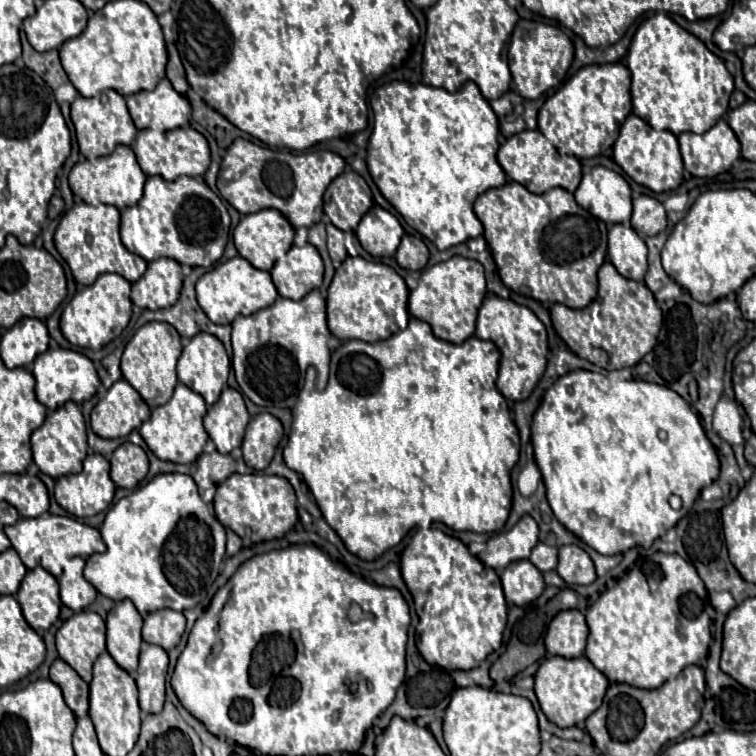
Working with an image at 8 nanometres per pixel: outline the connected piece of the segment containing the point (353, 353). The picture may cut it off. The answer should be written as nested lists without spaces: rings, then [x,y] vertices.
[[[412,318],[408,328],[390,336],[390,340],[378,340],[372,344],[362,340],[342,342],[332,354],[329,379],[324,390],[316,390],[316,370],[310,368],[306,372],[304,388],[300,390],[298,400],[292,409],[292,428],[290,428],[288,444],[284,448],[284,462],[288,468],[296,470],[304,478],[326,522],[336,530],[336,534],[342,538],[342,542],[352,554],[364,560],[374,560],[380,554],[384,554],[388,548],[396,546],[404,538],[404,534],[408,534],[410,528],[422,522],[444,522],[452,530],[472,530],[472,532],[502,530],[500,526],[506,524],[510,514],[510,504],[512,504],[510,470],[518,462],[520,438],[518,438],[518,428],[510,418],[506,400],[496,388],[498,362],[500,362],[500,352],[494,342],[486,342],[476,336],[470,336],[464,344],[456,346],[436,338],[432,334],[432,328],[426,322]]]

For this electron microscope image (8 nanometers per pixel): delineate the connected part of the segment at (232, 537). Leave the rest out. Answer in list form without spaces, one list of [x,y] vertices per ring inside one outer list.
[[[226,528],[226,534],[228,534],[228,544],[226,544],[226,554],[228,556],[234,556],[240,548],[242,548],[242,540],[238,534],[234,534],[230,528]]]

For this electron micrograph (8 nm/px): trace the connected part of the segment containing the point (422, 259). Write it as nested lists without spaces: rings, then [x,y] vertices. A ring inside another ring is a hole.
[[[404,236],[398,246],[396,260],[406,270],[422,270],[428,264],[428,248],[420,238]]]

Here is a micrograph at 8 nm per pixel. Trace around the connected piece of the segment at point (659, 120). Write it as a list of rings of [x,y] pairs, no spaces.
[[[654,14],[638,28],[626,60],[632,74],[634,114],[654,130],[670,130],[676,136],[688,130],[702,134],[726,114],[734,90],[732,74],[700,38],[678,26],[666,14]]]

